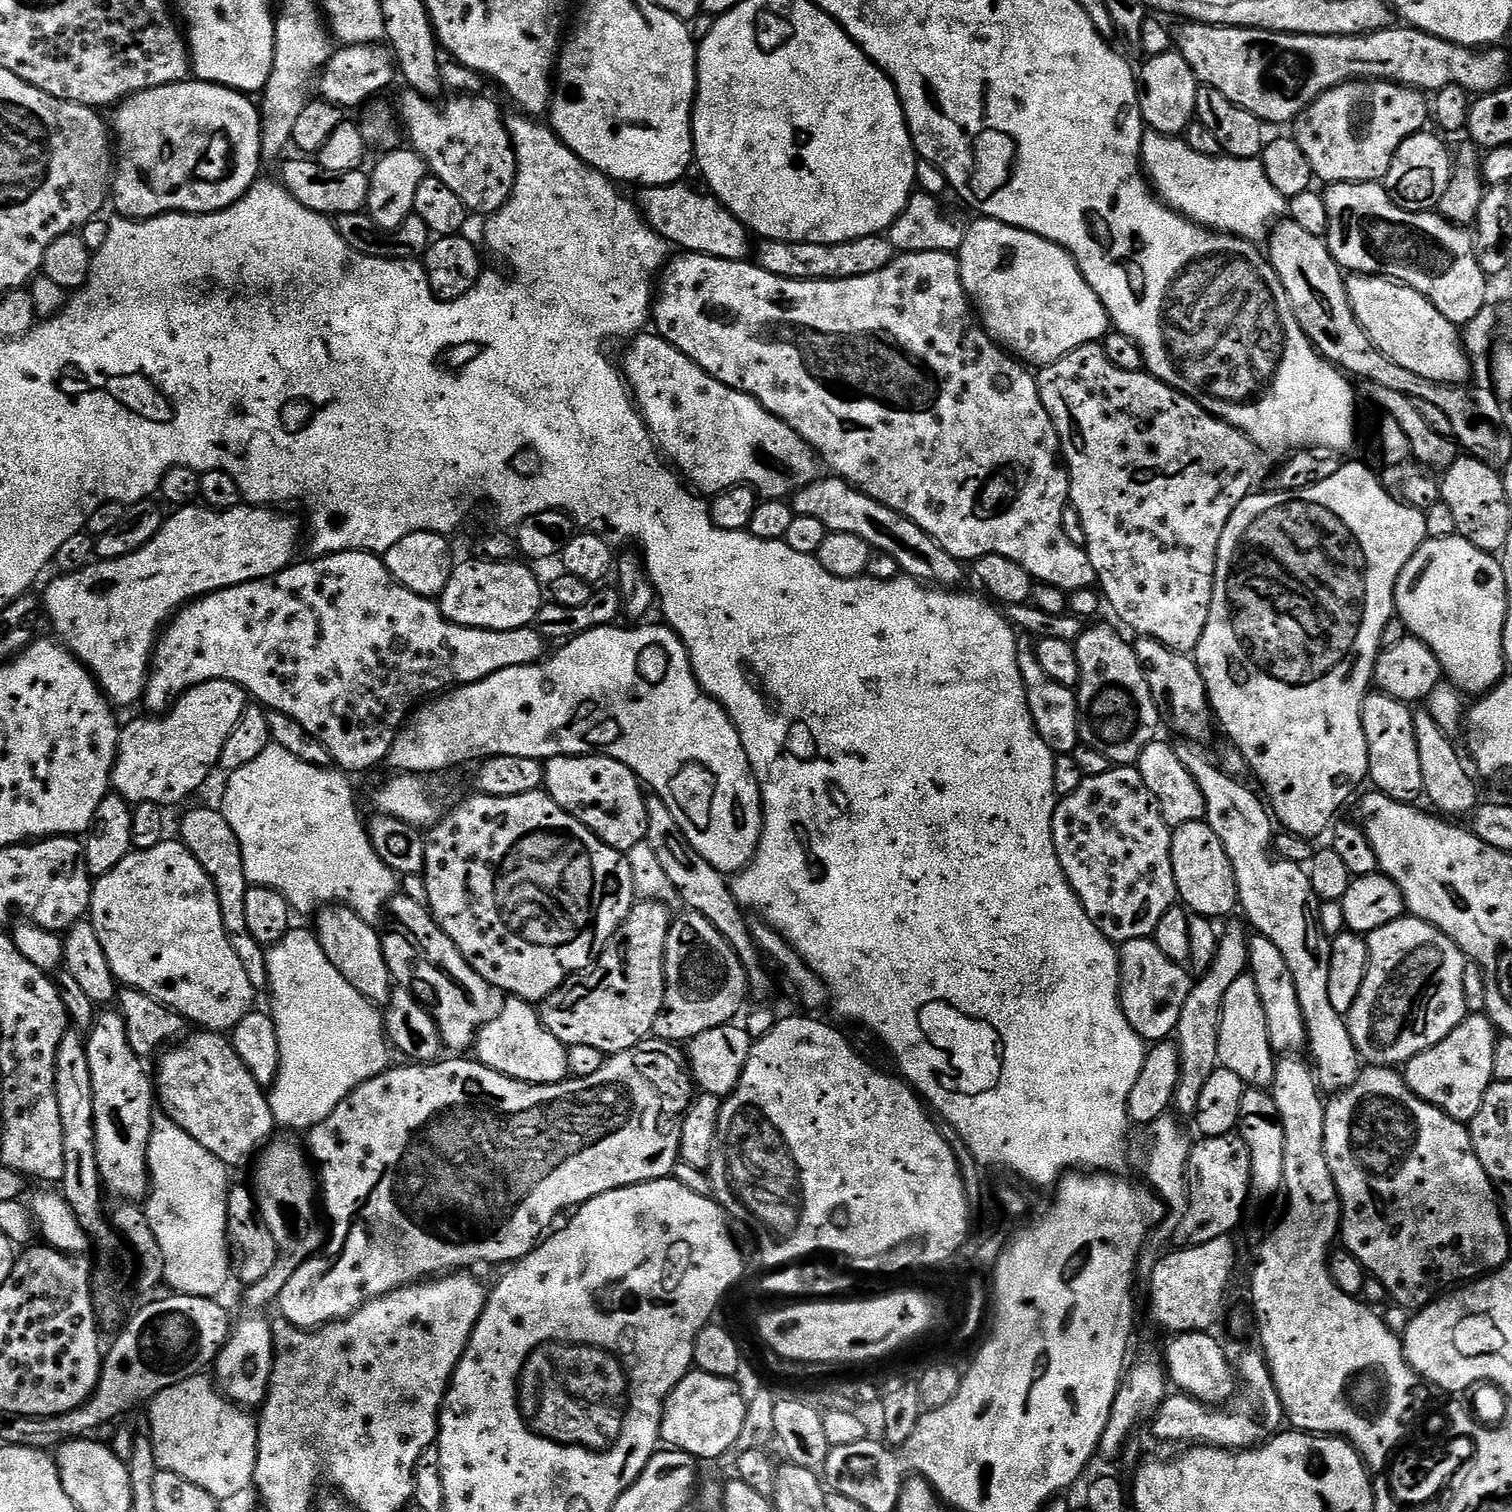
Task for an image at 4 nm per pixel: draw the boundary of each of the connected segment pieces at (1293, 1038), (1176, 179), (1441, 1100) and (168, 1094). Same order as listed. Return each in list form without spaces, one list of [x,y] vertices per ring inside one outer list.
[[[1256,934],[1248,941],[1248,967],[1258,986],[1258,998],[1262,998],[1262,1010],[1266,1010],[1266,1030],[1272,1039],[1272,1050],[1277,1054],[1288,1054],[1305,1047],[1308,1035],[1302,1018],[1302,1008],[1298,1006],[1298,994],[1294,990],[1294,978],[1282,958],[1282,950],[1270,942],[1270,938]]]
[[[1151,130],[1145,131],[1144,133],[1144,140],[1140,144],[1140,158],[1142,161],[1142,171],[1156,195],[1159,196],[1168,207],[1179,212],[1180,215],[1188,217],[1188,219],[1193,220],[1195,224],[1212,229],[1213,232],[1227,232],[1228,235],[1238,236],[1241,240],[1264,242],[1267,241],[1273,225],[1288,211],[1288,200],[1282,194],[1278,194],[1278,190],[1274,190],[1274,185],[1271,184],[1270,178],[1266,178],[1266,170],[1259,159],[1236,160],[1233,156],[1207,156],[1206,154],[1197,154],[1194,150],[1190,150],[1190,146],[1183,138],[1164,136],[1160,132],[1153,132]]]
[[[1469,1014],[1442,1042],[1422,1050],[1403,1065],[1402,1075],[1410,1090],[1450,1118],[1471,1122],[1482,1106],[1486,1090],[1494,1082],[1494,1046],[1498,1029],[1486,1014]]]
[[[196,1030],[193,1033],[185,1044],[177,1043],[172,1046],[177,1048],[169,1047],[159,1057],[161,1060],[156,1068],[156,1076],[154,1072],[154,1092],[158,1097],[159,1107],[160,1104],[164,1107],[161,1108],[163,1115],[169,1116],[183,1132],[190,1134],[190,1138],[194,1138],[198,1146],[214,1154],[214,1158],[221,1164],[229,1169],[236,1168],[239,1164],[246,1163],[248,1159],[249,1163],[264,1145],[273,1139],[272,1131],[277,1131],[278,1125],[276,1119],[272,1117],[265,1089],[257,1083],[242,1060],[238,1058],[229,1037],[203,1030]]]

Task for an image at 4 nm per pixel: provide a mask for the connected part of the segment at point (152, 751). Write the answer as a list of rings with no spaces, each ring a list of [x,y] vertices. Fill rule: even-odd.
[[[207,680],[184,693],[167,712],[153,715],[152,720],[132,720],[120,728],[120,741],[116,747],[116,761],[112,767],[115,795],[135,806],[137,804],[180,804],[192,796],[208,780],[208,775],[220,763],[222,746],[230,738],[230,730],[238,726],[242,714],[248,709],[250,697],[242,686],[229,680]]]

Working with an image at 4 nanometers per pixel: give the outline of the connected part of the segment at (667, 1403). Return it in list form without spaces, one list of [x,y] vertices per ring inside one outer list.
[[[689,1370],[664,1401],[661,1441],[669,1449],[685,1452],[700,1462],[729,1455],[742,1433],[748,1408],[748,1400],[736,1383],[735,1379],[727,1376]]]

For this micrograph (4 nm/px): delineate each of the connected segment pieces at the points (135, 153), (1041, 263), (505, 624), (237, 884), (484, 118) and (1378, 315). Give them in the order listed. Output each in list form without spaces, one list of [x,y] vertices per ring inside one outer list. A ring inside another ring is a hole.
[[[189,78],[181,80],[179,84],[167,84],[151,88],[145,92],[139,92],[129,96],[115,109],[116,128],[114,124],[114,140],[118,145],[118,156],[124,161],[119,161],[118,168],[124,171],[124,180],[117,179],[114,184],[114,204],[121,217],[129,220],[148,220],[152,216],[163,216],[166,212],[191,212],[193,214],[203,214],[205,212],[220,212],[223,208],[228,208],[232,204],[238,203],[247,194],[252,185],[256,183],[260,172],[260,160],[262,161],[262,149],[260,147],[260,137],[262,135],[262,121],[259,107],[255,103],[251,104],[249,97],[243,92],[236,92],[232,88],[227,88],[221,84],[211,84],[205,80]]]
[[[976,218],[972,225],[969,223],[965,227],[958,259],[964,289],[984,331],[1025,365],[1053,364],[1084,344],[1103,341],[1110,331],[1108,312],[1098,294],[1090,290],[1086,278],[1082,278],[1071,254],[1038,234],[991,218]]]
[[[468,560],[465,564],[457,563],[450,574],[450,582],[446,582],[446,590],[438,598],[438,607],[445,620],[451,624],[461,624],[467,628],[485,628],[495,632],[527,628],[533,623],[540,609],[540,584],[524,562],[501,562],[499,560]]]
[[[192,808],[180,820],[178,839],[181,844],[187,846],[190,854],[194,854],[202,870],[206,870],[206,874],[214,882],[222,910],[224,929],[231,939],[234,954],[238,954],[238,962],[242,962],[242,966],[246,966],[246,974],[250,974],[253,988],[267,989],[265,949],[246,930],[246,890],[250,885],[242,862],[242,850],[238,846],[238,838],[234,838],[234,830],[230,830],[230,822],[226,822],[223,811],[216,809],[215,812],[212,808]]]
[[[404,92],[396,102],[396,113],[409,147],[422,157],[434,176],[454,190],[458,198],[462,198],[469,213],[491,214],[500,209],[512,197],[517,162],[504,114],[501,114],[497,104],[480,96],[458,96],[438,106],[440,103],[428,101],[417,92]]]
[[[1352,274],[1347,277],[1346,283],[1348,301],[1354,310],[1357,322],[1370,338],[1370,342],[1374,342],[1374,346],[1383,356],[1390,358],[1398,366],[1410,370],[1410,374],[1418,374],[1418,378],[1426,378],[1435,384],[1464,386],[1469,383],[1473,361],[1464,349],[1461,329],[1449,322],[1425,296],[1418,294],[1418,290],[1408,288],[1405,284],[1383,276]]]

